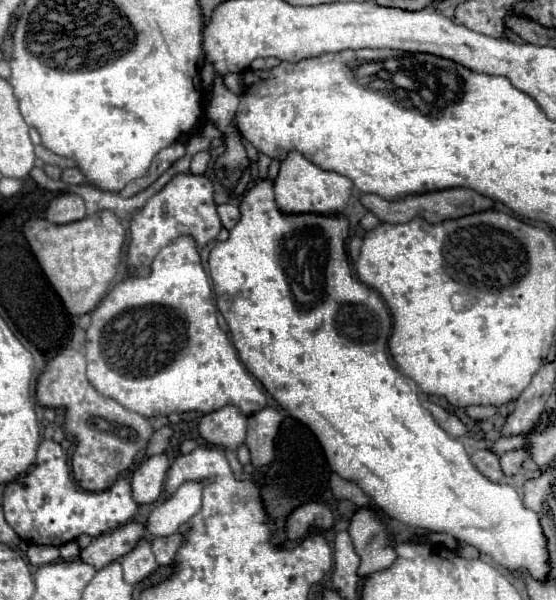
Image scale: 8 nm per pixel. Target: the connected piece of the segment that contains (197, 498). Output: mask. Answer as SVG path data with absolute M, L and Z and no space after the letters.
M197 481L183 483L177 491L185 491L185 495L175 493L173 497L169 497L151 511L147 519L147 531L153 537L173 535L179 529L179 525L189 521L201 509L203 489L205 483L197 483Z

